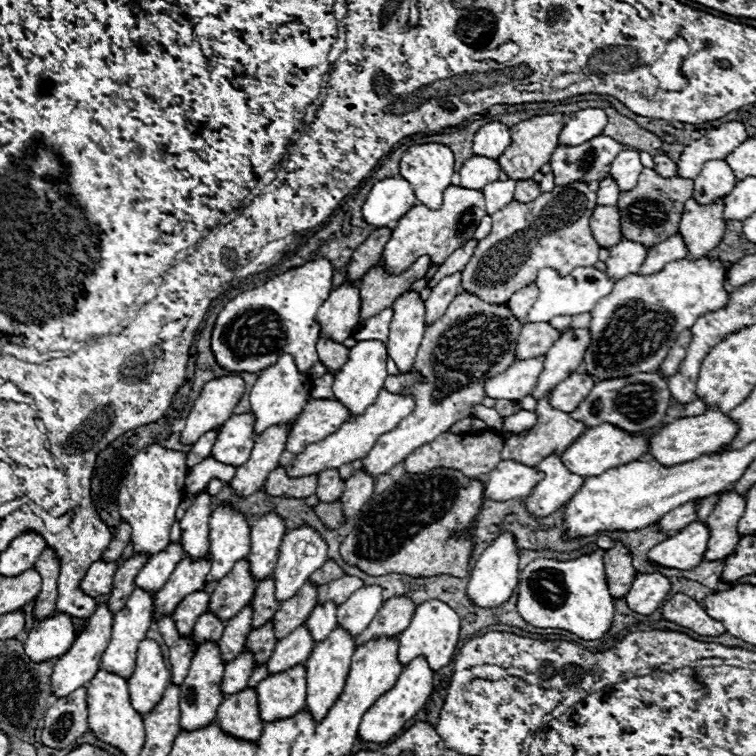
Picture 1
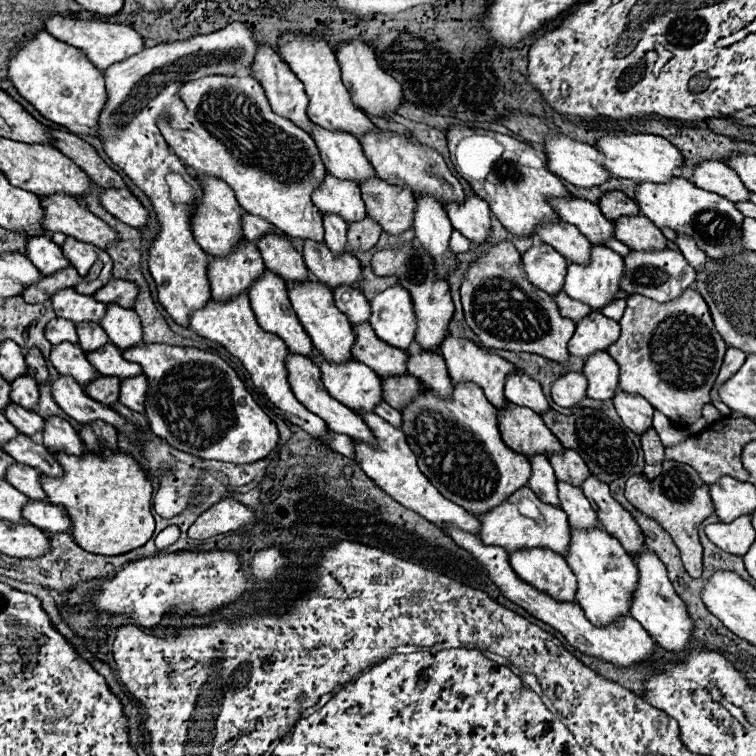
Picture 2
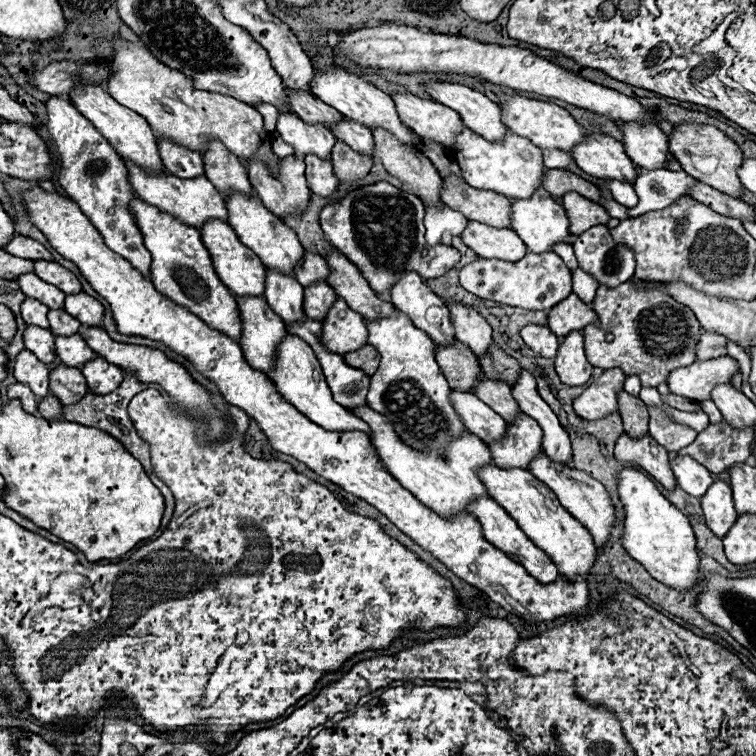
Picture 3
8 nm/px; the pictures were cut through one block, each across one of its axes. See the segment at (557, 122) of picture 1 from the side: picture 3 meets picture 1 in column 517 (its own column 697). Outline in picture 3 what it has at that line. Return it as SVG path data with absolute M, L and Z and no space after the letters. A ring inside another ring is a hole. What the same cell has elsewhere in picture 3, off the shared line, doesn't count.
M674 124L674 130L668 134L668 146L680 162L682 170L694 176L698 182L708 184L734 198L740 198L744 194L744 186L738 180L738 170L744 162L744 154L738 144L734 144L734 140L730 140L724 132L718 132L708 124Z

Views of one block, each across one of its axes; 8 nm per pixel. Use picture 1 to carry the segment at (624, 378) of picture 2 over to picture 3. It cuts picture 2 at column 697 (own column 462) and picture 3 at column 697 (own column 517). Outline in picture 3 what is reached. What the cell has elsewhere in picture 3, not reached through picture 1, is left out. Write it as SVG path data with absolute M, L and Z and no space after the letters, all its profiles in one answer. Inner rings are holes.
M634 282L622 284L622 288L598 288L596 300L590 306L600 316L602 324L600 328L592 324L582 330L586 340L586 356L592 366L604 370L620 368L626 376L638 376L642 380L642 388L656 388L668 380L672 370L696 362L696 344L702 326L688 306L676 302L664 290L642 288ZM606 332L612 334L612 340L606 338Z

